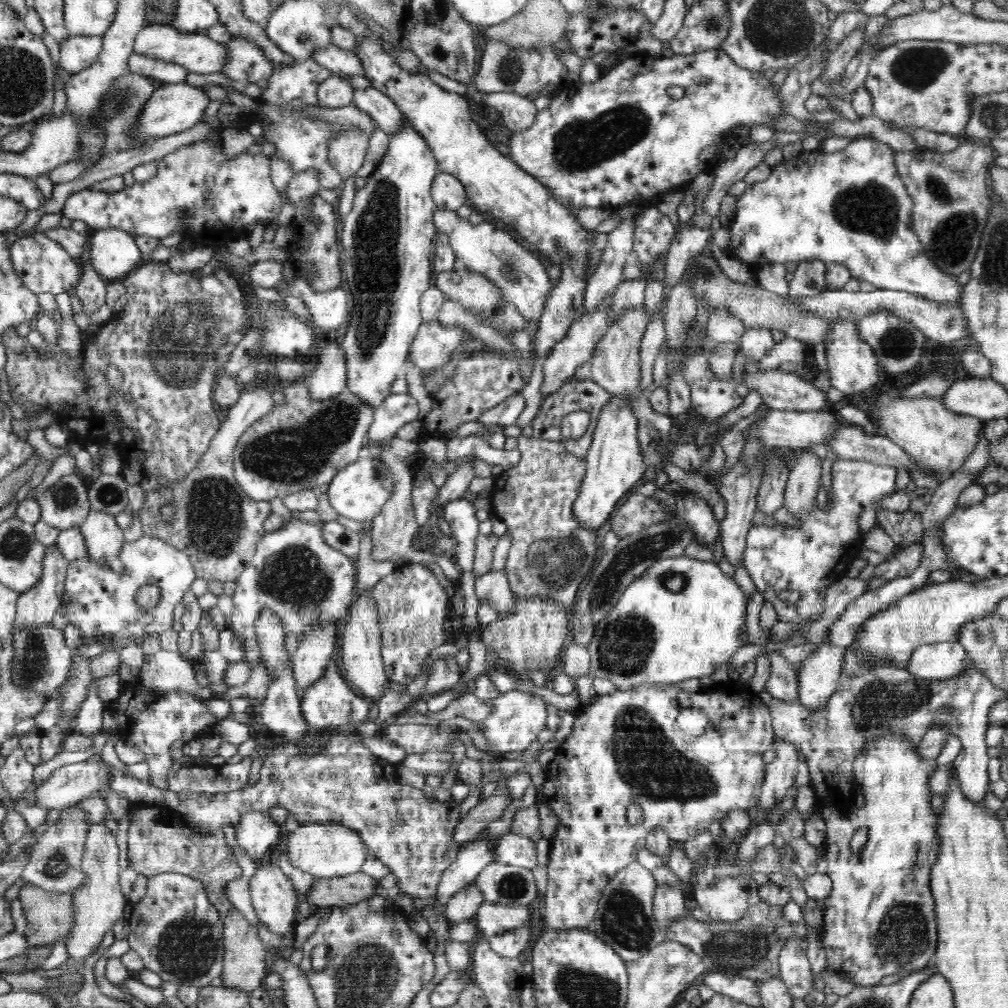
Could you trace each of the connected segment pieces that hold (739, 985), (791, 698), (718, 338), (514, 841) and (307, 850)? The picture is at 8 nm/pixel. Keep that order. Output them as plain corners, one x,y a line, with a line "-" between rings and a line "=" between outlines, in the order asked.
710,972
702,977
701,982
716,993
728,995
730,998
750,1006
762,1007
762,999
758,995
760,981
=
776,651
772,652
769,663
771,673
765,690
768,690
773,698
784,700
786,703
797,701
799,676
793,664
=
718,308
709,313
707,322
707,335
714,344
728,342
739,342
741,336
747,331
744,323
735,316
728,314
725,310
=
511,831
502,835
494,844
494,851
496,851
496,861
504,864
527,869
537,866
536,843
530,837
=
302,823
290,832
287,844
288,860
292,866
315,878
343,877
361,871
369,857
367,846
356,831
336,824

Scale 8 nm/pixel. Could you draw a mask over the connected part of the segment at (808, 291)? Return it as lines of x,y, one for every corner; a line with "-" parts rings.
818,259
798,264
789,282
789,298
798,300
824,292
826,269
825,264

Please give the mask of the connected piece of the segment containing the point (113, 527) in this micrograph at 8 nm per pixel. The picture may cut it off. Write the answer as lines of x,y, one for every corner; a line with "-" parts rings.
90,509
80,527
88,555
103,568
122,570
118,557
125,540
114,516

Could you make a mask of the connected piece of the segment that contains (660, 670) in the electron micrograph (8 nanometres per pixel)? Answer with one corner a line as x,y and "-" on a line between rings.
678,556
678,558
662,558
654,562
636,582
624,590
618,603
612,608
612,611
596,626
594,638
587,644
591,658
591,668
594,677
608,679
619,690
634,689
636,686
648,684
670,685
672,682
688,681
689,679
702,679
705,676
713,675
716,669
723,664
731,661
734,653
742,646
743,636
745,635
746,620
748,620
748,601
746,595
738,587
734,578
728,577
715,562
705,562
688,558
688,556

